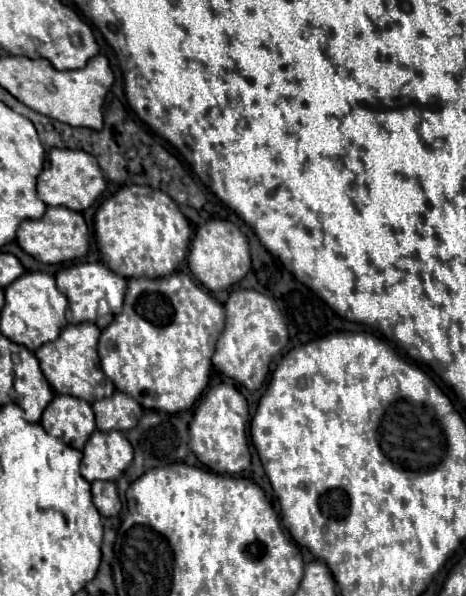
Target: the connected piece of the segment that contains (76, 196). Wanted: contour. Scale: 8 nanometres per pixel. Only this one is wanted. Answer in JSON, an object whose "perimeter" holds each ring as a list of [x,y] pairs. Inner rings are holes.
{"perimeter":[[[50,148],[48,168],[50,168],[52,178],[46,180],[46,176],[44,176],[44,180],[42,180],[42,176],[40,176],[38,186],[36,186],[38,198],[48,206],[66,206],[70,210],[82,212],[106,190],[104,174],[102,174],[98,162],[94,160],[94,156],[88,152],[70,150],[70,148]]]}

